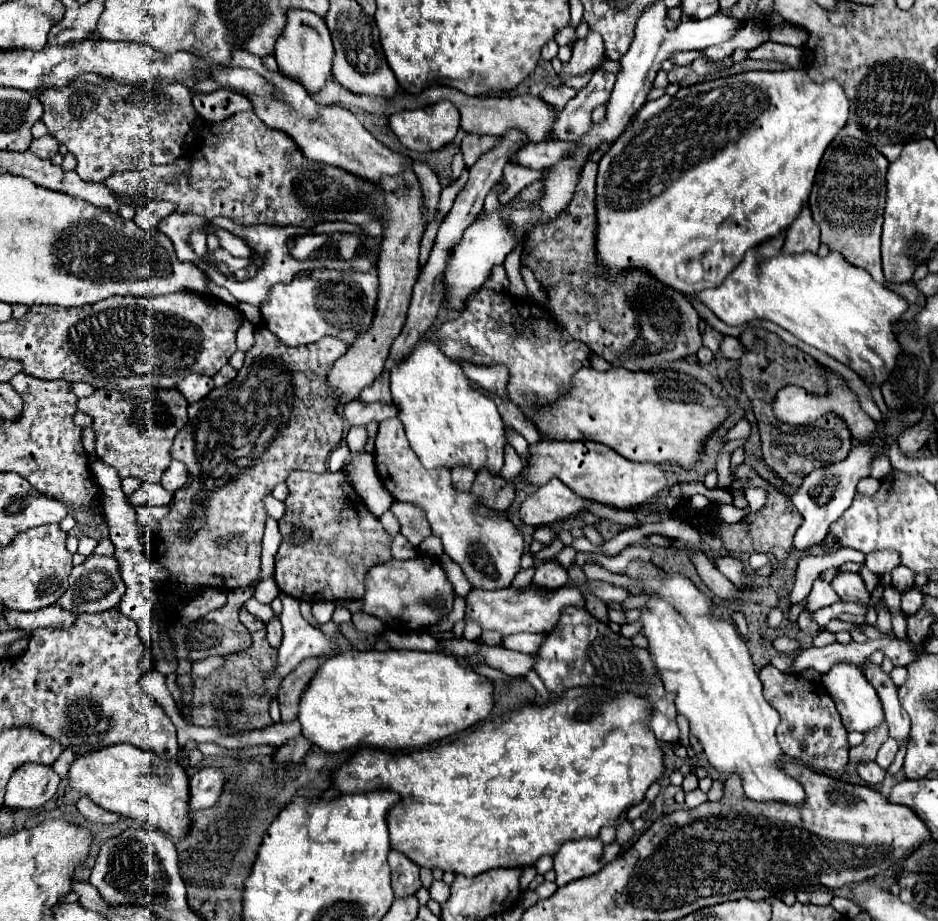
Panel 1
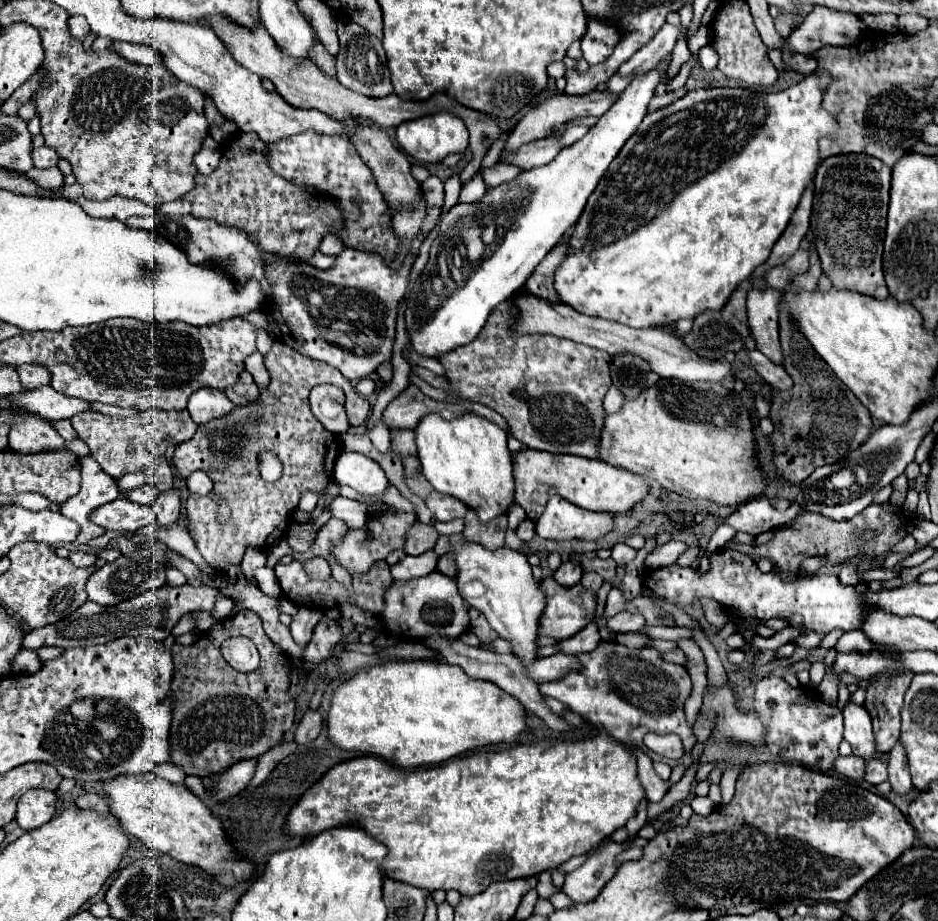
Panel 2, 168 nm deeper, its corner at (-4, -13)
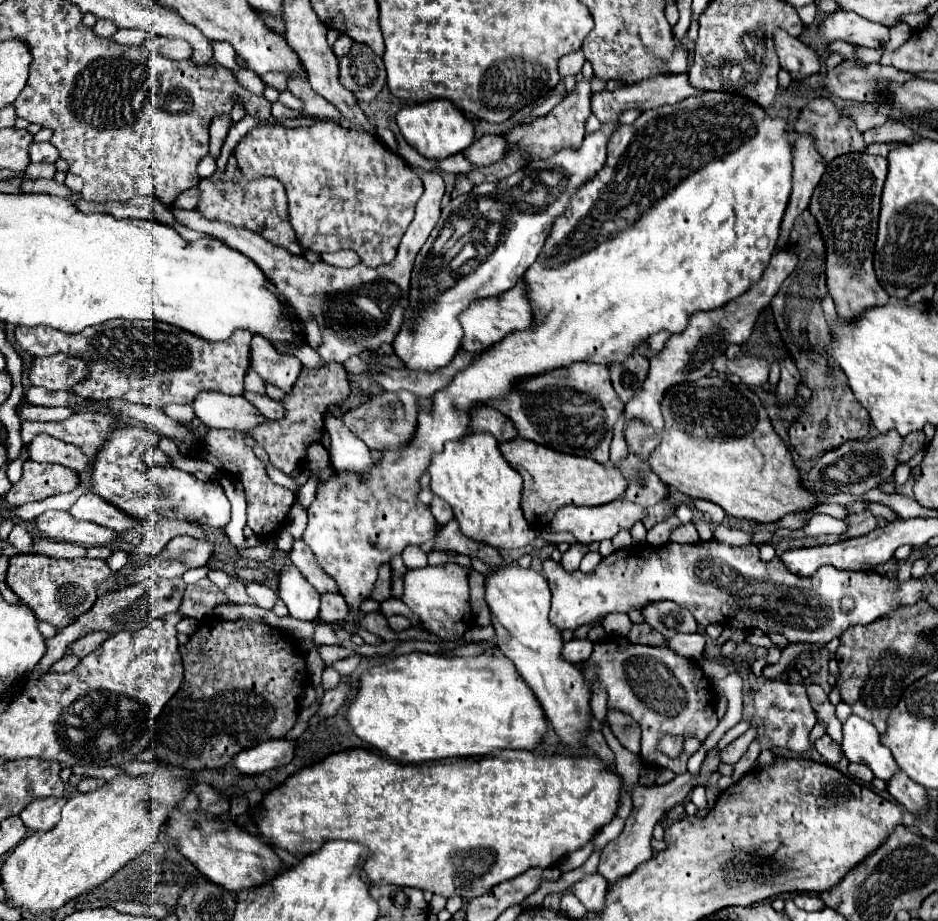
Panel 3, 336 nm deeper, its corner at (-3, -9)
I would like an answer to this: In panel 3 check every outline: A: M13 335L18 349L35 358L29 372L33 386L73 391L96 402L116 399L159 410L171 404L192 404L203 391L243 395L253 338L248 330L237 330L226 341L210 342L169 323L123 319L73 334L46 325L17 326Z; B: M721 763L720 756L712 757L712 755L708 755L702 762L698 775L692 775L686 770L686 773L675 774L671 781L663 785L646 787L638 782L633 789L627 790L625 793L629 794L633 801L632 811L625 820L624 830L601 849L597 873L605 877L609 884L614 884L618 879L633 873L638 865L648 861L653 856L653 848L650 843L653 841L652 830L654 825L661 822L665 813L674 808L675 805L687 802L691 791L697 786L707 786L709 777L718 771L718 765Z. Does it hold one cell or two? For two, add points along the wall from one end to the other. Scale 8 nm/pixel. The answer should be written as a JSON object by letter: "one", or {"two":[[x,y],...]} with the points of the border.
{"A":{"two":[[35,358],[55,352],[81,356],[86,362],[88,376],[76,384],[73,390]]},"B":"one"}

